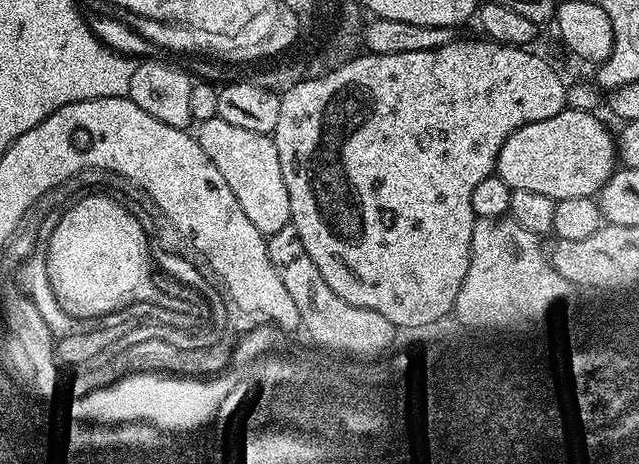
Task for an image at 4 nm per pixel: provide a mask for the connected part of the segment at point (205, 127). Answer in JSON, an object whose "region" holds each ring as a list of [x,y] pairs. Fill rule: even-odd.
{"region":[[[219,116],[200,122],[196,129],[197,141],[203,147],[207,159],[219,167],[219,175],[223,175],[227,187],[231,187],[231,195],[239,199],[243,215],[247,215],[247,219],[251,219],[251,223],[255,223],[255,227],[259,227],[259,231],[266,235],[290,224],[291,199],[287,199],[287,183],[283,183],[283,167],[279,167],[279,151],[272,136],[234,127]]]}

